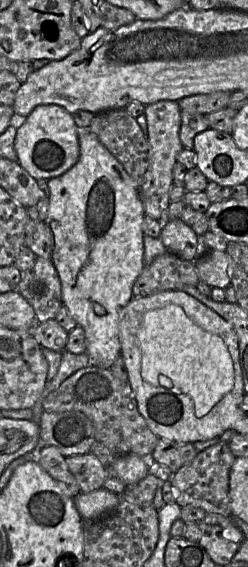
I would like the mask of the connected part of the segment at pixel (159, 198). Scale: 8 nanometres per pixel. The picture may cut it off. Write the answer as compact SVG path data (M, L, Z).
M159 101L146 105L144 115L147 120L147 136L149 152L149 168L144 183L137 181L137 190L144 205L145 215L161 220L167 214L171 203L170 190L173 186L173 167L178 154L184 149L180 140L181 109L177 101Z

